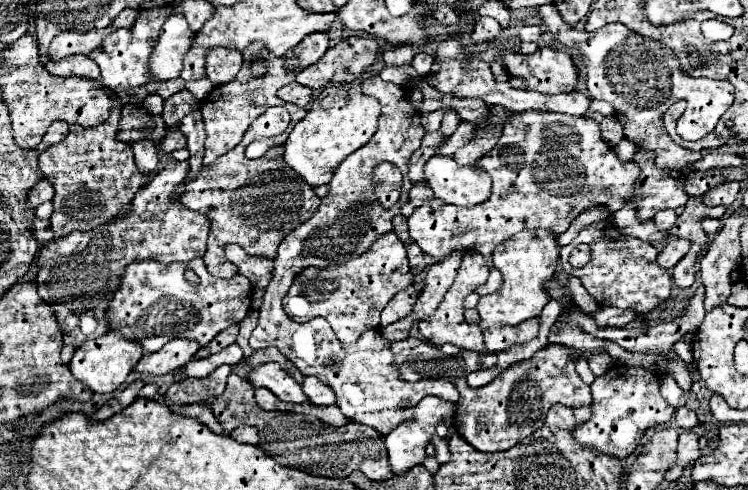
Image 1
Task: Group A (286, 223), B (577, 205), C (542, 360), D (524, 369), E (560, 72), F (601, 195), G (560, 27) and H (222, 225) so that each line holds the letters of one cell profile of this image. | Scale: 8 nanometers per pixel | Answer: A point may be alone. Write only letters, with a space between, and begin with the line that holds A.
A H
B F
C D
E
G

